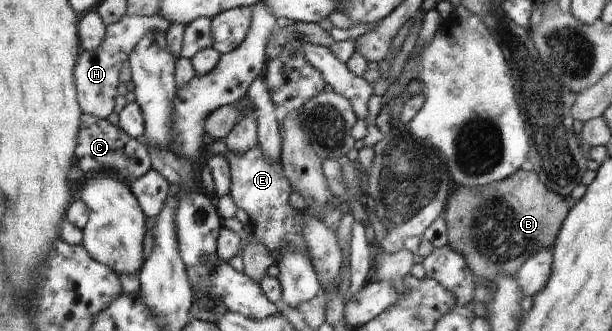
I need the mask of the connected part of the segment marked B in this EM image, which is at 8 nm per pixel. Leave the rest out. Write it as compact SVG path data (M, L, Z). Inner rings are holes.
M525 168L491 185L459 187L446 203L442 216L447 222L447 244L465 258L476 276L490 282L500 275L514 276L528 258L539 250L552 249L558 240L559 230L569 213L568 206L558 193L554 194L544 182L538 182L538 175Z

